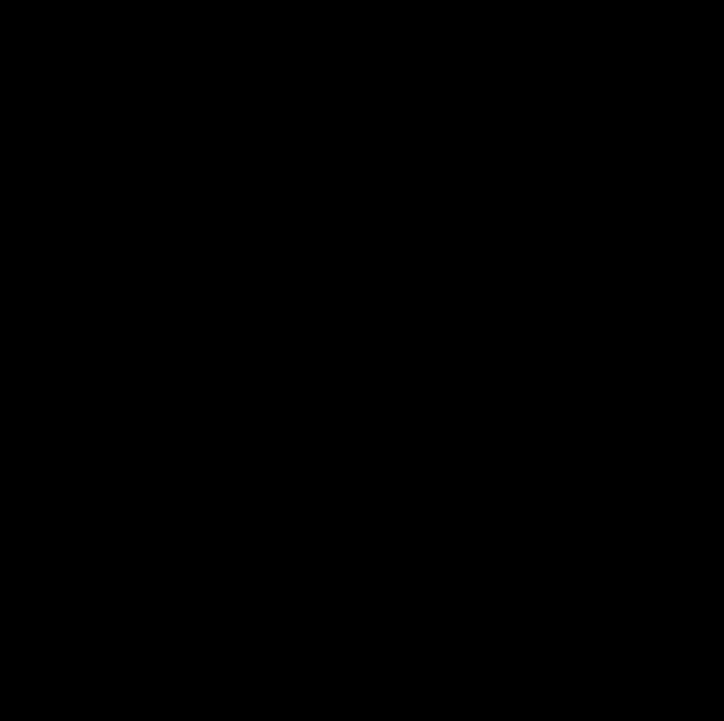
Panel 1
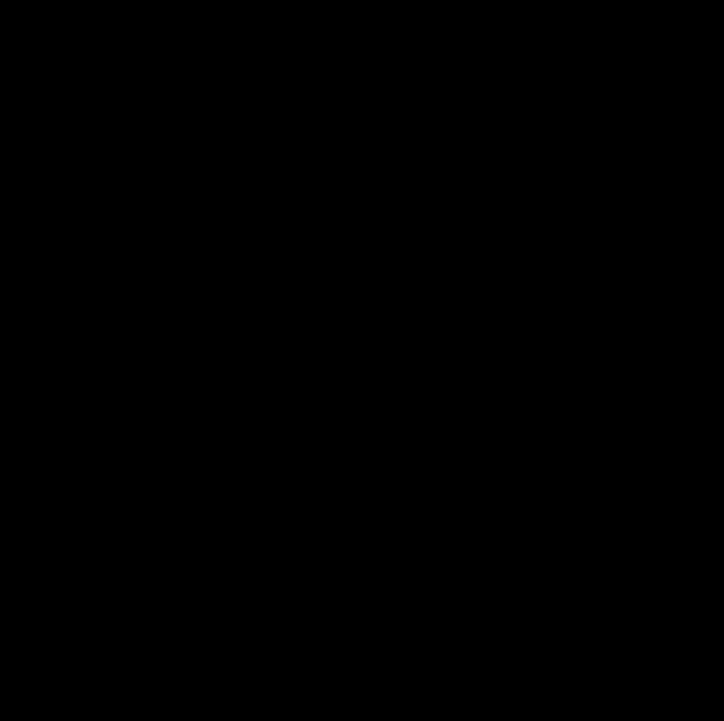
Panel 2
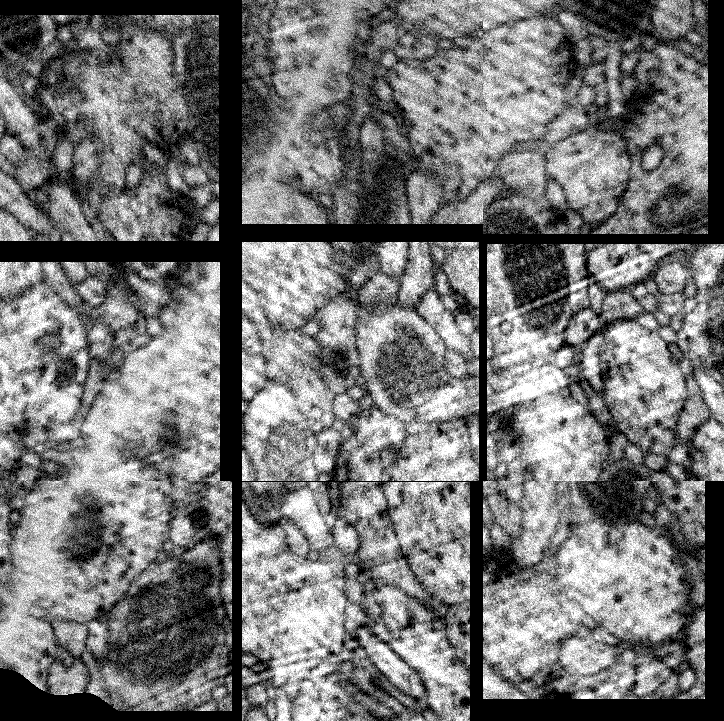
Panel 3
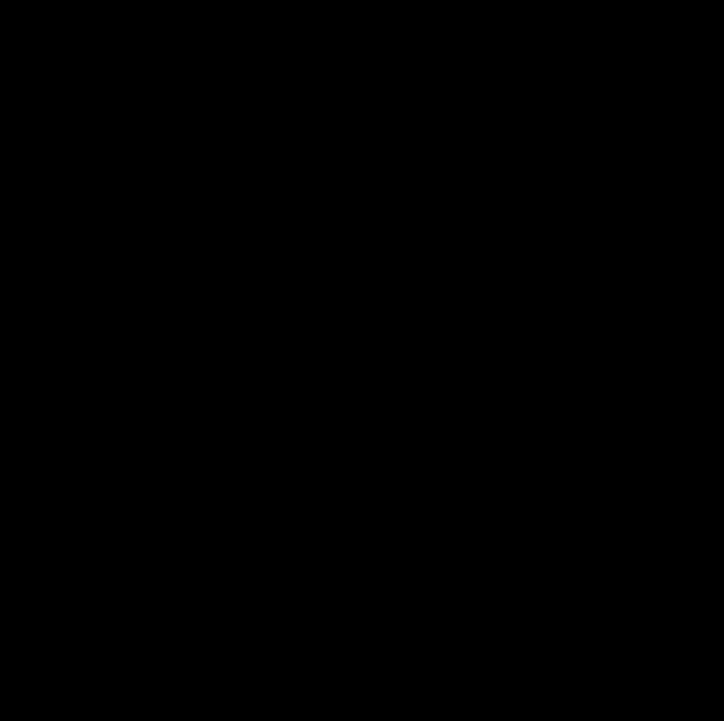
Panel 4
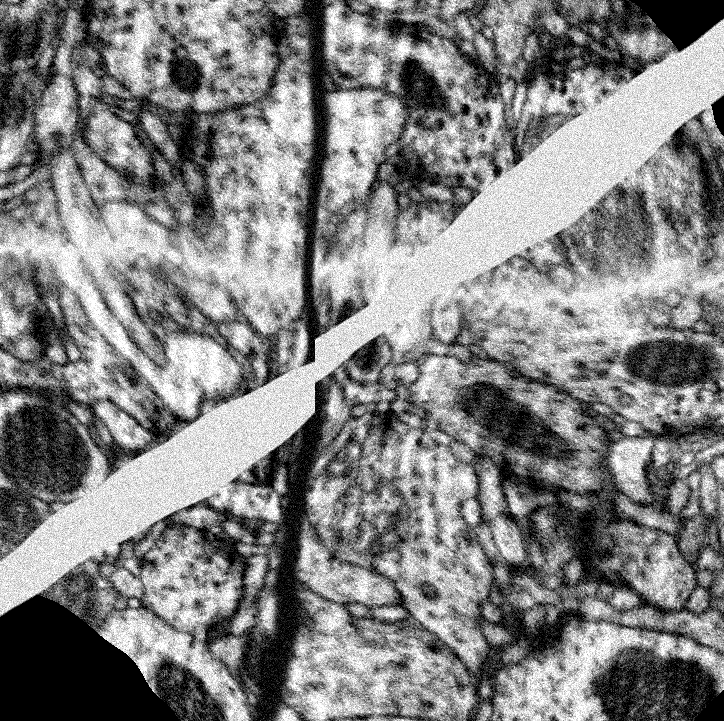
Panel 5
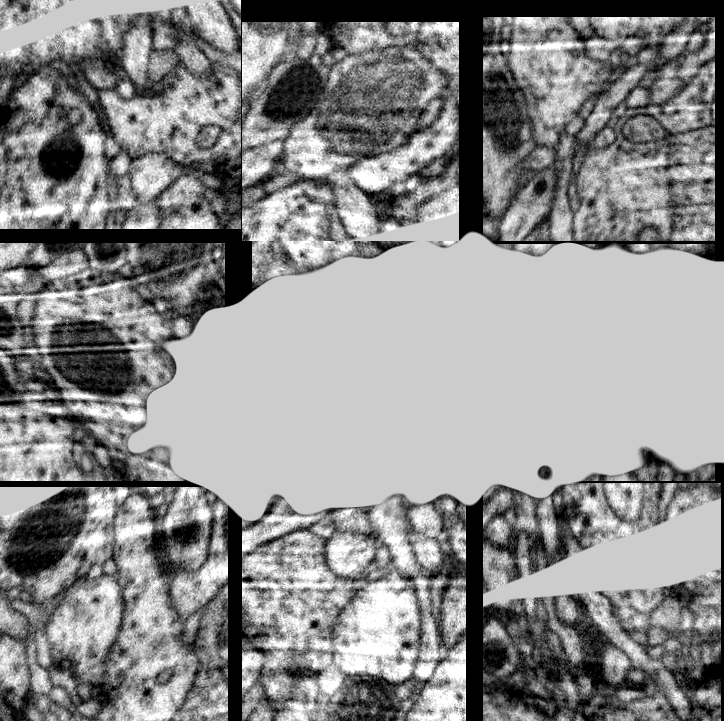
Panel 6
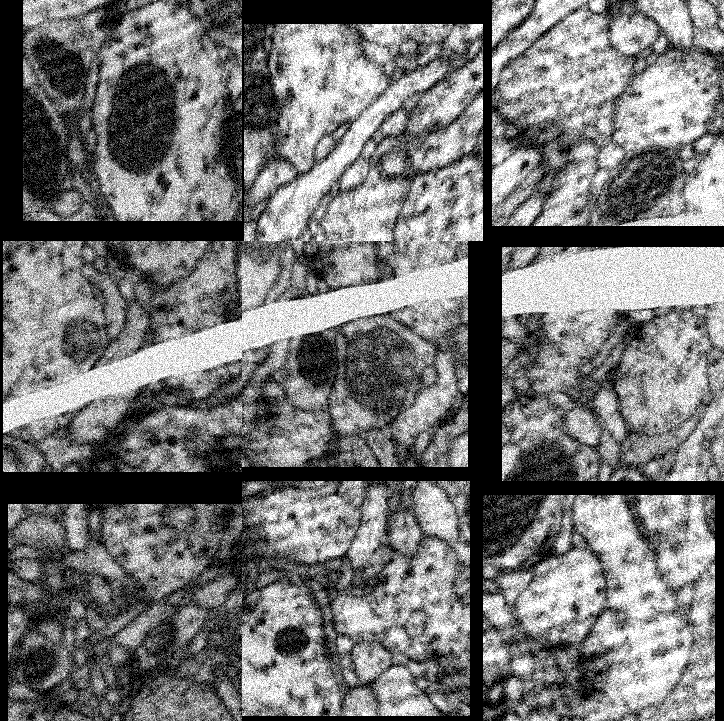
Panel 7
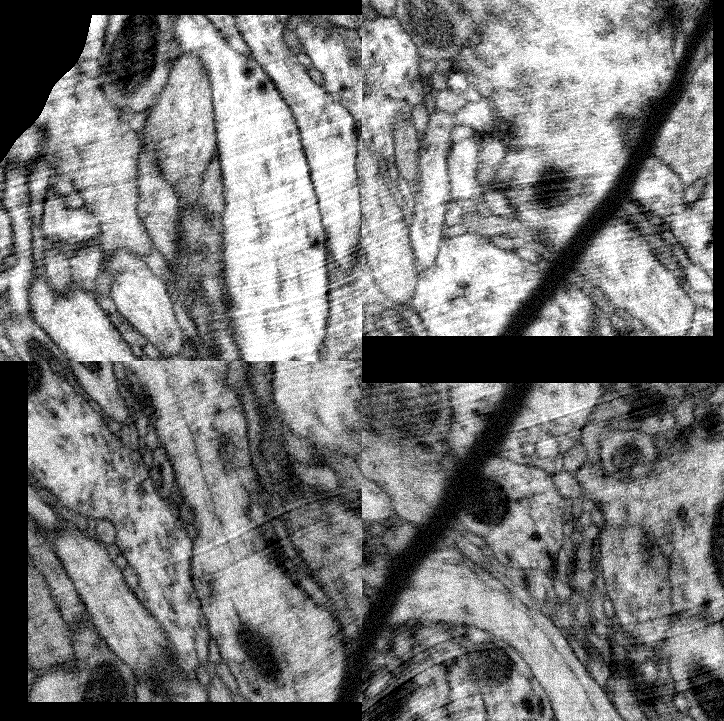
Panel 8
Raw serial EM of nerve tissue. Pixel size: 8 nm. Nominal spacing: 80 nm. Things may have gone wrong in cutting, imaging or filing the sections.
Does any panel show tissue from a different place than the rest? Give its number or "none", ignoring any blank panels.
8

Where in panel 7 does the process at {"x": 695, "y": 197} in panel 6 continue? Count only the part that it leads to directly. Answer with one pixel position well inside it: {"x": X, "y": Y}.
{"x": 440, "y": 237}

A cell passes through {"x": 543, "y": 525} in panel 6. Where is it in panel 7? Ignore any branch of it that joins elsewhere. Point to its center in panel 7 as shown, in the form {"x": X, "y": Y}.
{"x": 75, "y": 521}

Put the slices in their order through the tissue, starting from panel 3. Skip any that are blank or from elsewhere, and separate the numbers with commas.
3, 7, 6, 5

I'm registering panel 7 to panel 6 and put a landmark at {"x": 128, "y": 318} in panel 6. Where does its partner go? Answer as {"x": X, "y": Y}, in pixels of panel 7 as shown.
{"x": 192, "y": 62}

